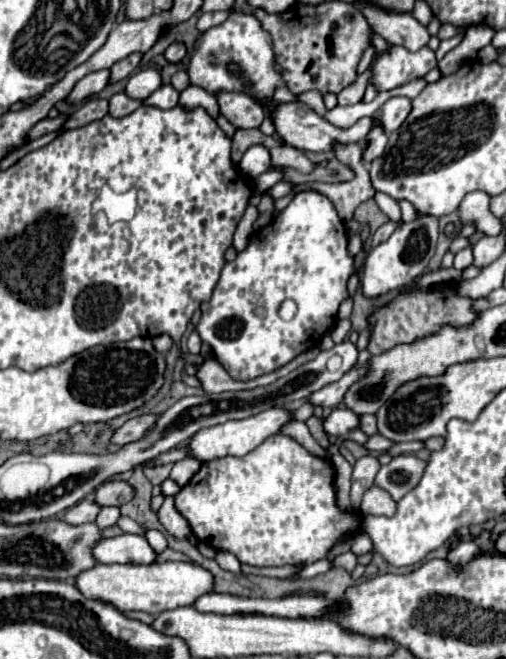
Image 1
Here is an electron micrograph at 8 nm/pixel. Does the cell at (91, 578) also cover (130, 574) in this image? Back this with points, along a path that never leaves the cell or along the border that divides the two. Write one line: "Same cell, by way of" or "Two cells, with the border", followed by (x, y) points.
Same cell, by way of (109, 586)

